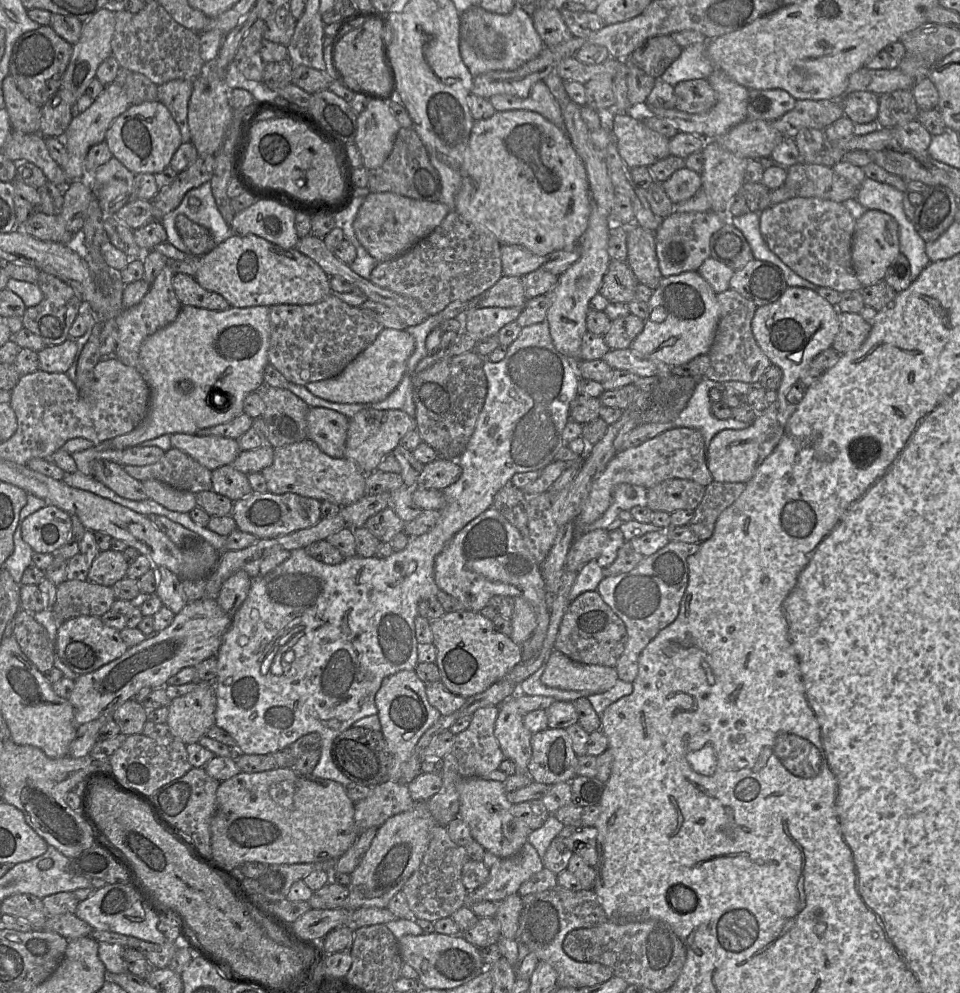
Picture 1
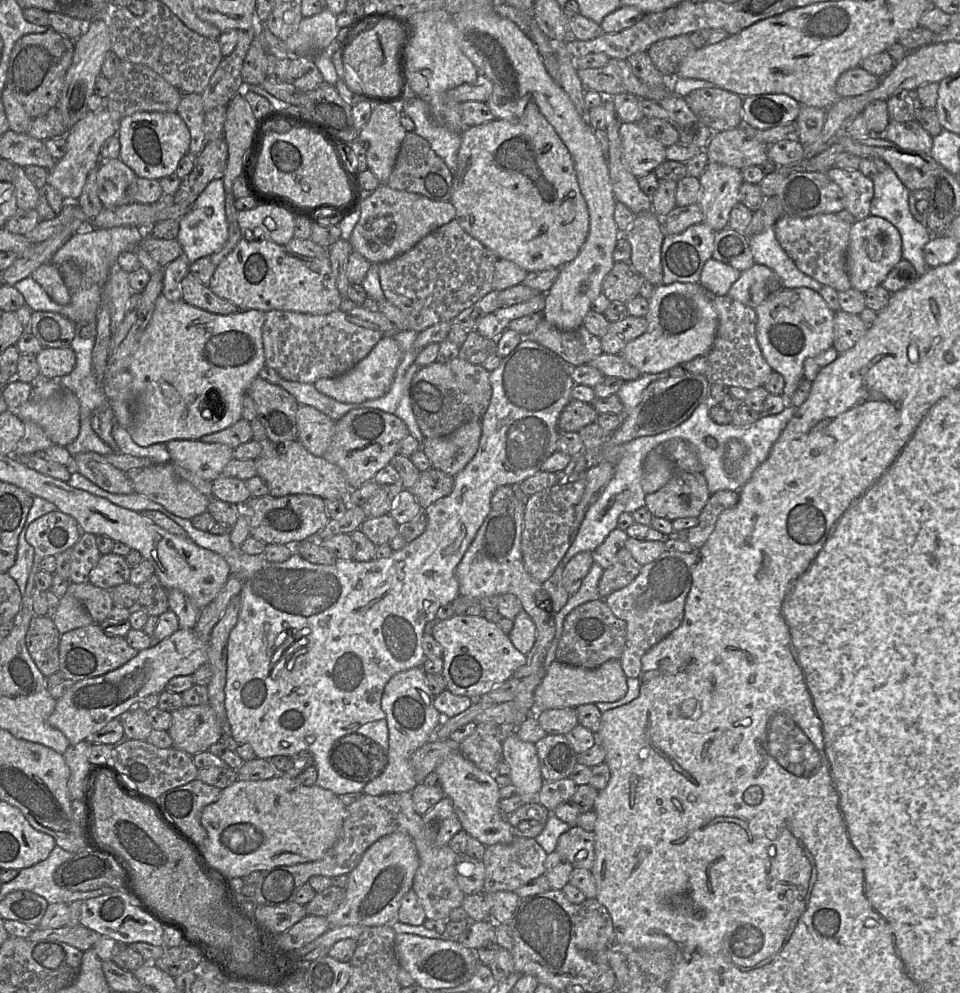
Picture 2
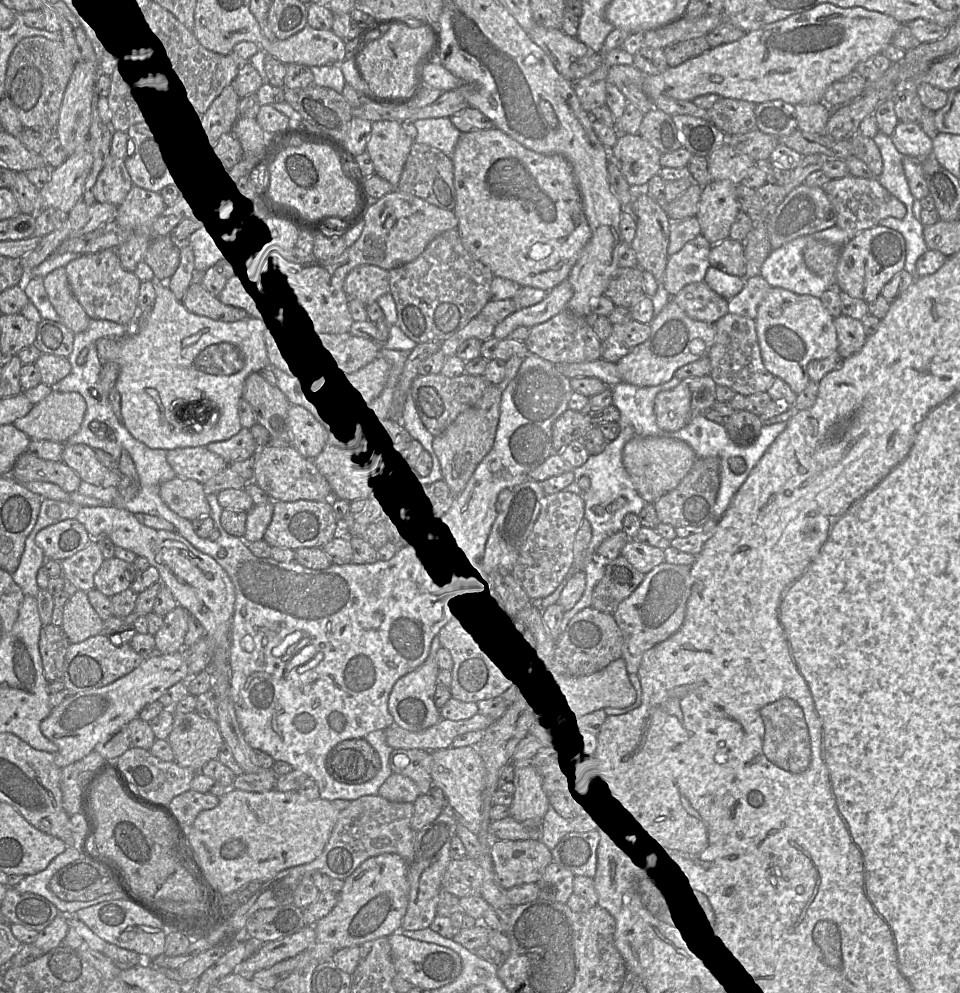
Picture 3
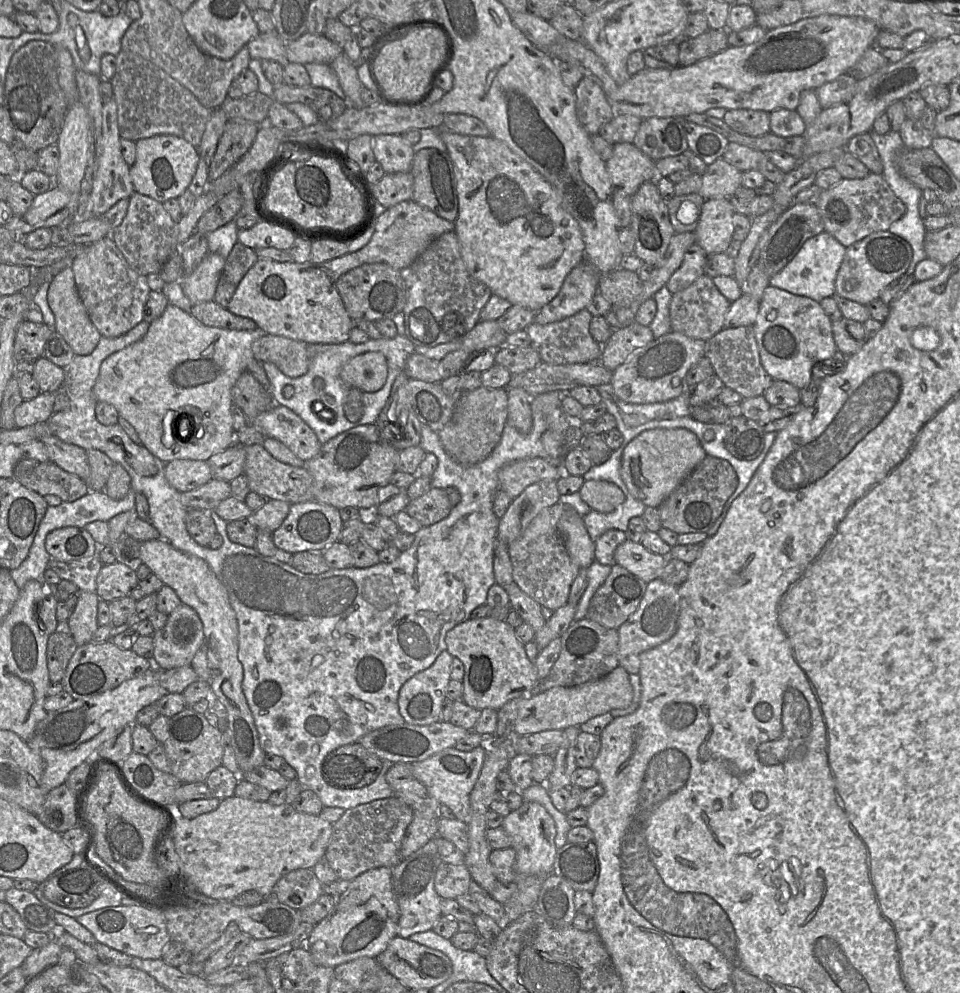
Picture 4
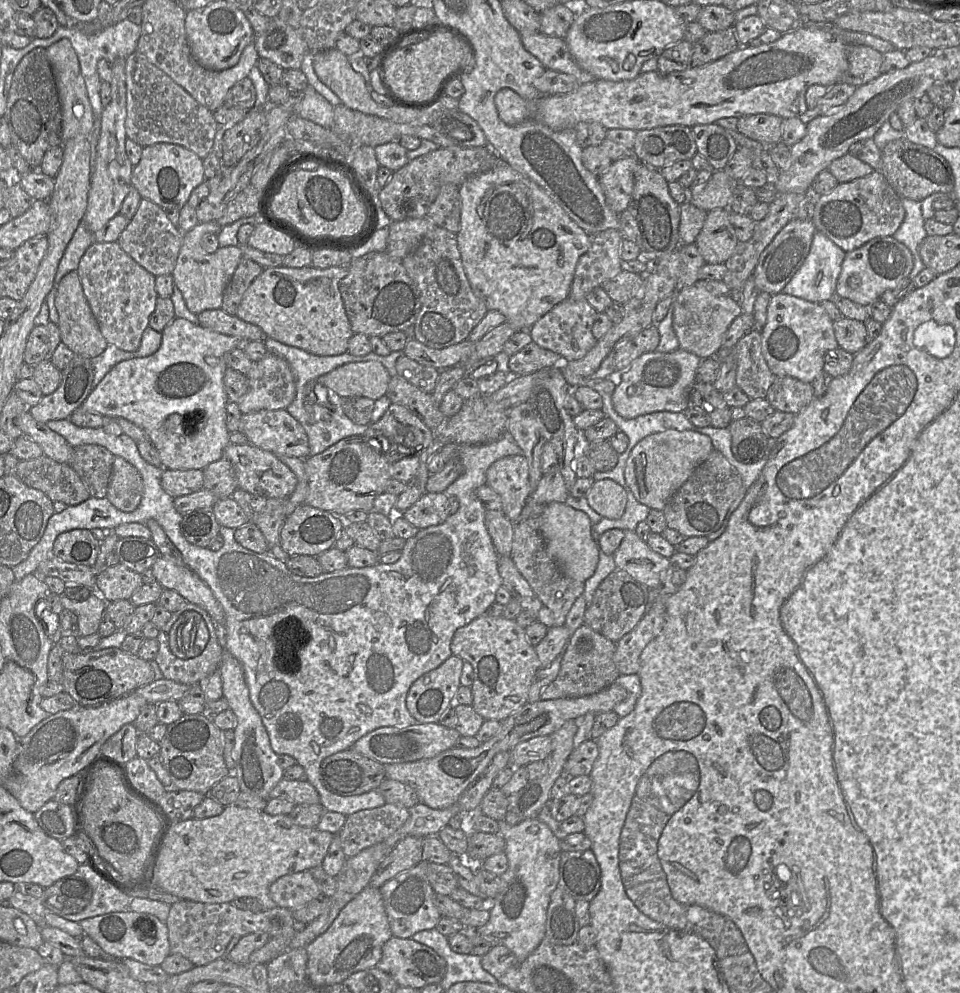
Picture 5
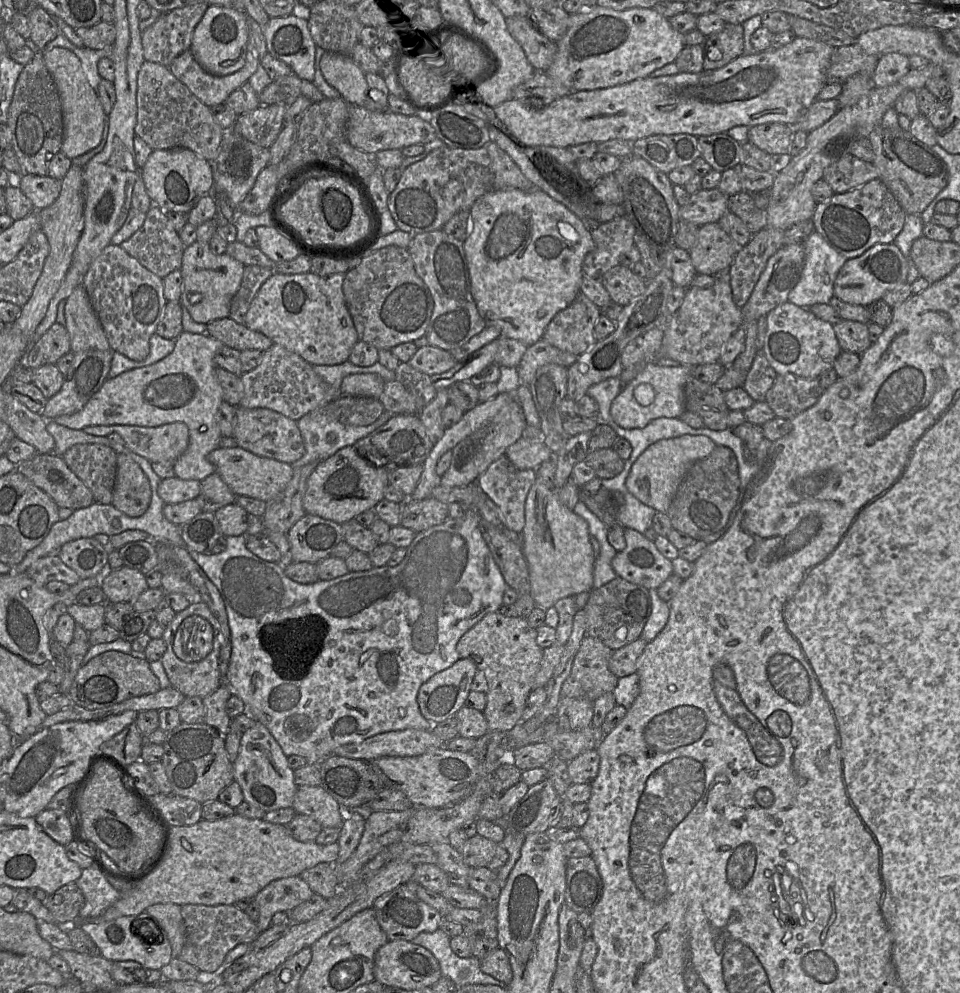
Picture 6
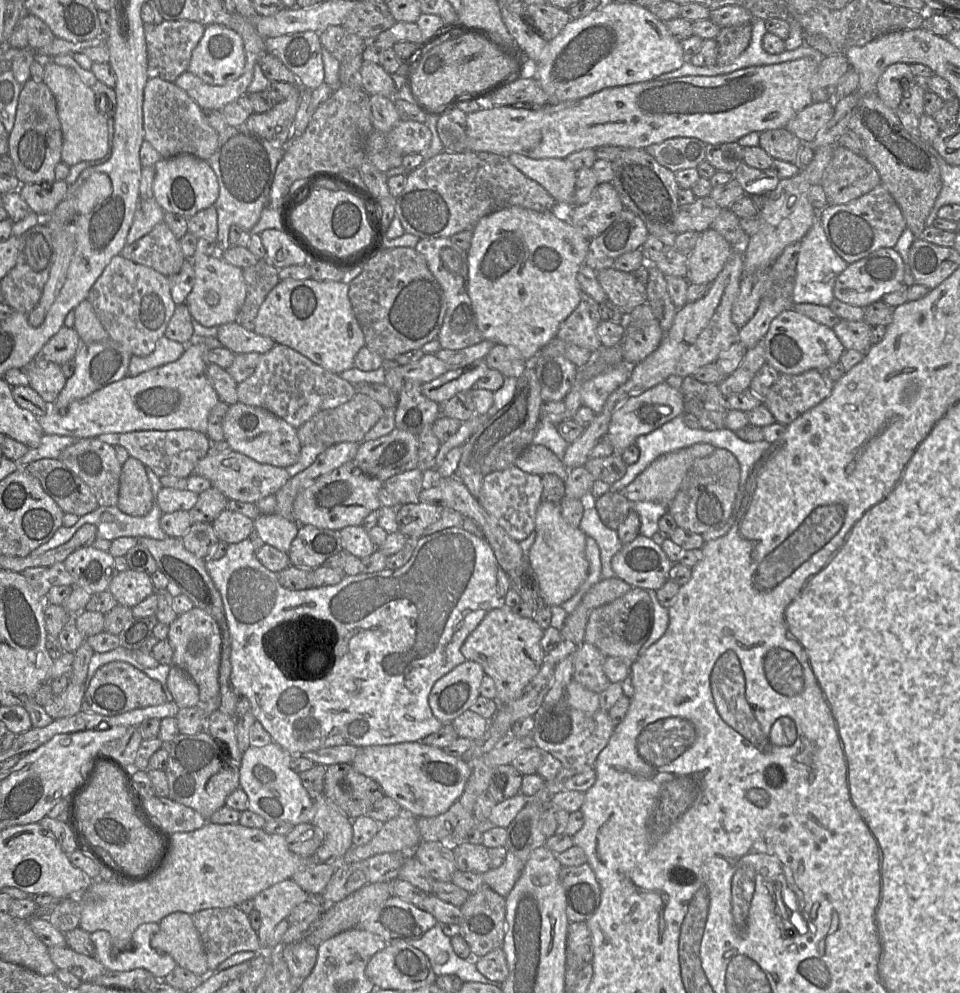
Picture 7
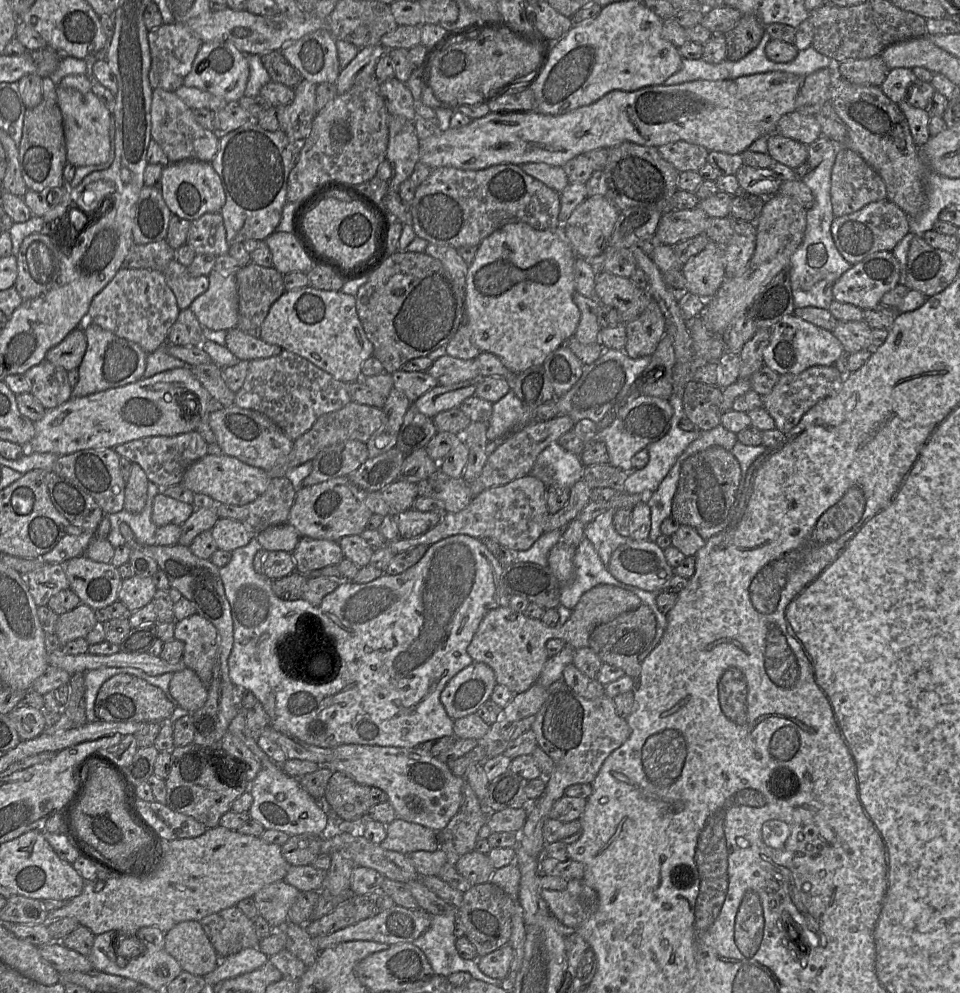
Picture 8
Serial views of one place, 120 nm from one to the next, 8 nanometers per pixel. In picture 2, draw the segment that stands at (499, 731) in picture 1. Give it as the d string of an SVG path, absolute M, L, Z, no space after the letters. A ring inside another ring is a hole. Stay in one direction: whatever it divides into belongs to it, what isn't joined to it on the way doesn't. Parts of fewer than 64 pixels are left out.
M517 733L502 740L503 761L510 767L511 784L527 801L537 800L544 784L535 744L522 741Z

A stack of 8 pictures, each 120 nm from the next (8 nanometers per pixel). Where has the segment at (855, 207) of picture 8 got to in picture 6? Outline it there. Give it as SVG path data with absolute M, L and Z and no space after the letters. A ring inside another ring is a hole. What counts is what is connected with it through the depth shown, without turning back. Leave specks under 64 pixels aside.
M850 153L828 166L823 175L823 179L836 194L860 187L876 178L879 176L873 163L866 162Z

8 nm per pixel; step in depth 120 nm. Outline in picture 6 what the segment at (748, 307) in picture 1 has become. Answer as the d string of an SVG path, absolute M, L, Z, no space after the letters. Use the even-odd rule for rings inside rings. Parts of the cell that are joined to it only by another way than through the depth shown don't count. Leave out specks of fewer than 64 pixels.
M758 351L747 373L743 388L755 402L765 401L766 394L777 376L778 374L769 364L763 351Z

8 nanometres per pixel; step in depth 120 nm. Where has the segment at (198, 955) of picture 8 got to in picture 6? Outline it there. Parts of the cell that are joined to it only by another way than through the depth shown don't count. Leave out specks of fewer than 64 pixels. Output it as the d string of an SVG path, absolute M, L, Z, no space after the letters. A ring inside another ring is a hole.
M158 903L149 906L144 913L137 916L137 918L151 918L157 923L161 933L164 933L171 944L173 950L173 957L179 957L180 952L182 951L185 941L186 941L186 927L181 914L181 906L174 903Z

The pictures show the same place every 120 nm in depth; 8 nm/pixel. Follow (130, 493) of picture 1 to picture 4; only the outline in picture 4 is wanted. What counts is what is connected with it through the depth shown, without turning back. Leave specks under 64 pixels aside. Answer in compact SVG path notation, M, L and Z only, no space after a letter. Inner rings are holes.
M46 435L41 440L47 448L50 461L84 481L89 477L90 466L85 449L65 443L55 435Z

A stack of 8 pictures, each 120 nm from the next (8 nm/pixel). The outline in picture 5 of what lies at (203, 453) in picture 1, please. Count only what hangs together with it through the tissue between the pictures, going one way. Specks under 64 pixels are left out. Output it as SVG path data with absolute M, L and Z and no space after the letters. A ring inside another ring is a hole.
M164 469L161 485L166 493L178 498L201 490L204 485L204 473L200 469Z

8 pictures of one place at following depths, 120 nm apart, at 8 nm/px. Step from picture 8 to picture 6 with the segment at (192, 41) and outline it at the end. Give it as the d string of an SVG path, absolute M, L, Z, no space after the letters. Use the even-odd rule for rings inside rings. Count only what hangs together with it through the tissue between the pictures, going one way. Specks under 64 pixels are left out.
M196 2L162 13L154 24L141 32L144 59L168 68L177 56L190 49L194 29L209 6Z

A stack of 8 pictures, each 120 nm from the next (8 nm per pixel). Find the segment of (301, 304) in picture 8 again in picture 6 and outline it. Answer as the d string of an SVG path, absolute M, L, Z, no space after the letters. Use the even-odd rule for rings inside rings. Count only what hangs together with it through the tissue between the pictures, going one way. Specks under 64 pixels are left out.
M312 272L301 274L273 273L261 286L245 316L245 325L270 338L274 344L296 353L312 365L336 365L349 360L351 351L359 341L351 314L343 294L345 274L321 277Z

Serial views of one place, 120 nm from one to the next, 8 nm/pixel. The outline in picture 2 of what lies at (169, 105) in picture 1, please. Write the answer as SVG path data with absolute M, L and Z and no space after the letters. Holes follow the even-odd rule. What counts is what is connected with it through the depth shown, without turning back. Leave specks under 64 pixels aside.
M182 94L177 113L185 122L190 133L189 153L198 156L206 145L203 130L205 111L201 94Z

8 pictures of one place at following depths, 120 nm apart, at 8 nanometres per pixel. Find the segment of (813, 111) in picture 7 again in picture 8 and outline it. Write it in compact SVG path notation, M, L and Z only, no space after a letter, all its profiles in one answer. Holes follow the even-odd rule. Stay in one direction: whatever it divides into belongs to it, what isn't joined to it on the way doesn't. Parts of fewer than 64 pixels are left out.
M797 111L783 116L778 123L776 132L806 146L823 136L816 116L801 114Z

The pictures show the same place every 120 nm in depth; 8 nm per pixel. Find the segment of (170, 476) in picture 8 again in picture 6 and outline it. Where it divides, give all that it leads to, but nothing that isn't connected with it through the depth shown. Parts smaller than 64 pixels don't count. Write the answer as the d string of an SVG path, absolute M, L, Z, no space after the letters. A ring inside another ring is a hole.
M173 422L157 427L133 425L94 425L83 432L95 436L119 434L126 448L146 458L150 463L171 465L186 451L189 443L189 430L183 422Z

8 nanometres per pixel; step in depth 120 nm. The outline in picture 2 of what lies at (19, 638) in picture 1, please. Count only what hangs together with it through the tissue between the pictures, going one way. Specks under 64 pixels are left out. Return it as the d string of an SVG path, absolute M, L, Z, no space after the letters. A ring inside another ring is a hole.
M35 615L26 634L26 646L40 672L48 677L59 671L61 634L48 616Z

